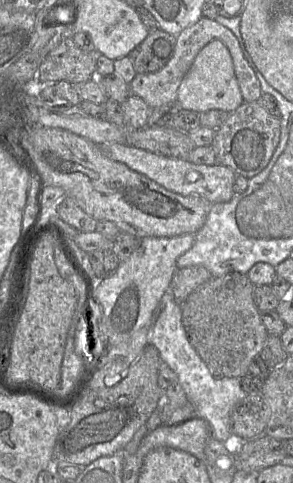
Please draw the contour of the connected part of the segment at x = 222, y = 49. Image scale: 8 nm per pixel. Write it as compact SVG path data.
M221 40L210 41L196 55L189 71L181 81L177 92L177 106L198 112L219 109L232 113L243 102L228 48Z

